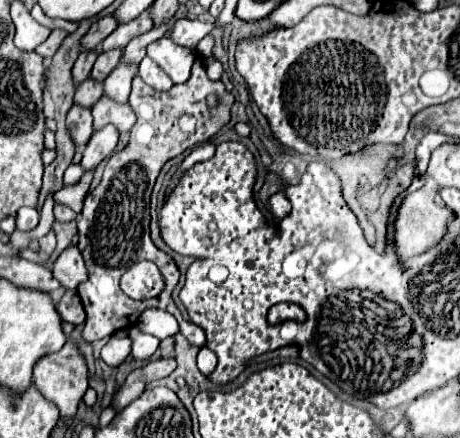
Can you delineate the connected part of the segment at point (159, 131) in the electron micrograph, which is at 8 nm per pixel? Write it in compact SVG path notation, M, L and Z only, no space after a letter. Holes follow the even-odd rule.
M201 56L195 58L189 80L183 84L175 84L167 92L157 94L157 90L149 88L139 76L133 78L129 106L133 108L137 122L131 128L129 144L109 158L101 184L91 192L89 198L85 198L79 220L79 250L85 258L85 266L89 272L87 282L81 282L77 286L77 294L87 312L87 322L81 334L85 342L93 342L103 336L111 336L119 328L133 326L137 322L137 316L145 308L163 308L176 318L181 334L193 346L205 346L203 328L185 320L181 312L173 306L171 292L179 282L179 270L173 258L161 252L149 238L149 196L161 166L167 160L185 152L187 148L213 138L229 122L231 104L233 96L227 92L221 80L211 80L207 76ZM209 94L217 96L217 104L213 108L207 106ZM139 260L151 260L161 270L165 290L161 290L159 302L131 300L129 296L123 296L123 290L119 288L121 276L127 272L129 266Z

